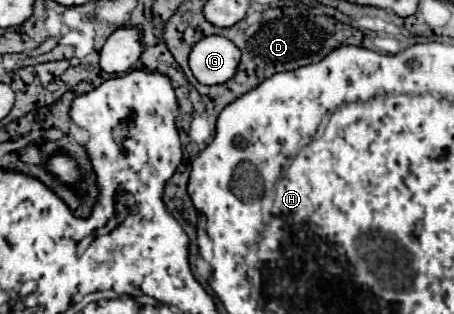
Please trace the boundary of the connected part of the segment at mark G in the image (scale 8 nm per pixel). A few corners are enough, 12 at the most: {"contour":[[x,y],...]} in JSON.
{"contour":[[206,36],[190,52],[190,70],[206,86],[236,74],[238,46]]}

